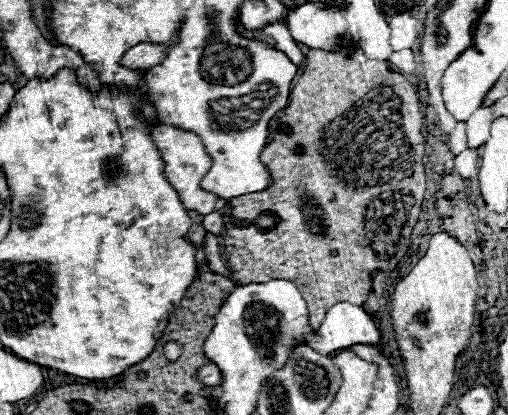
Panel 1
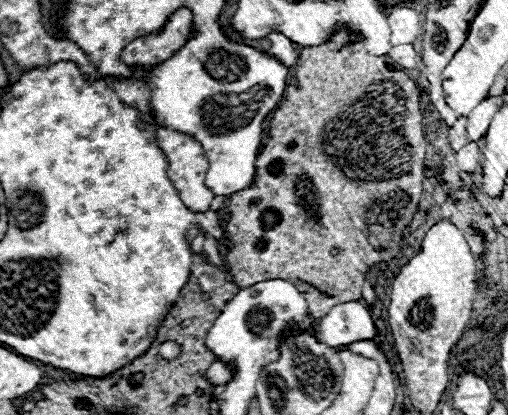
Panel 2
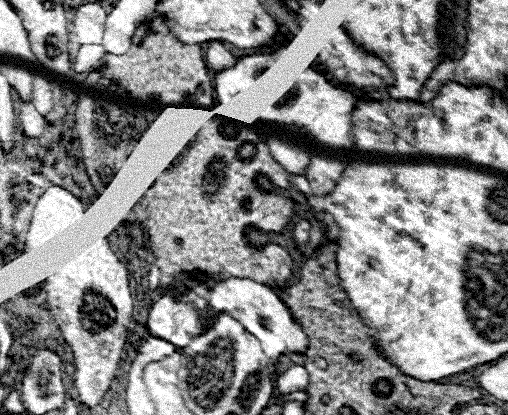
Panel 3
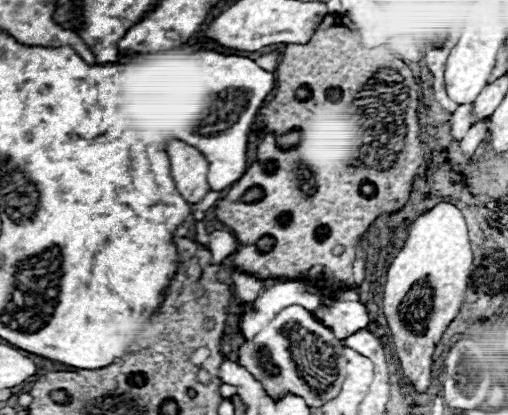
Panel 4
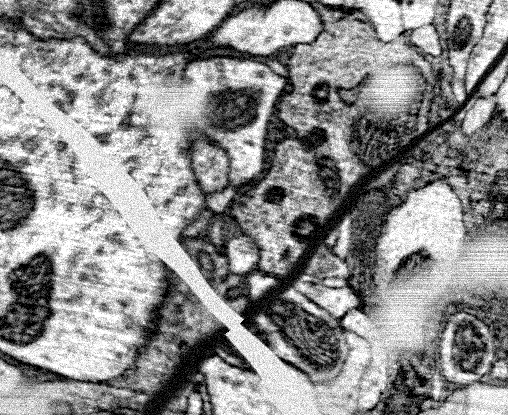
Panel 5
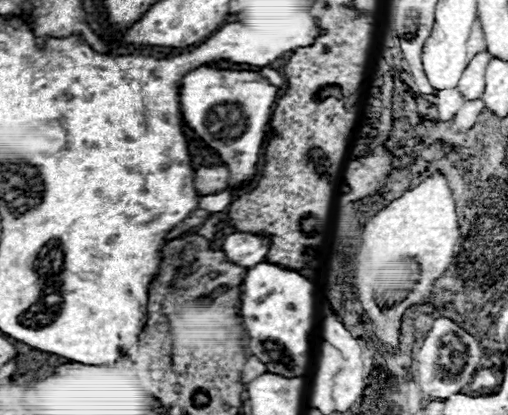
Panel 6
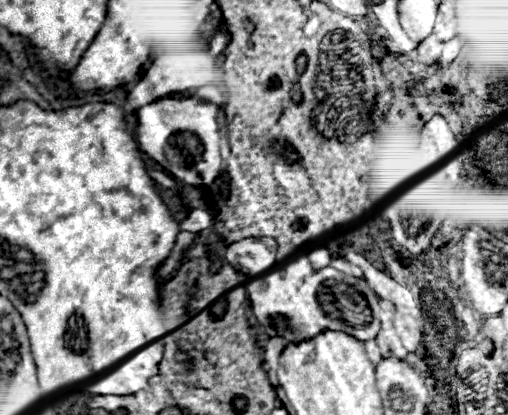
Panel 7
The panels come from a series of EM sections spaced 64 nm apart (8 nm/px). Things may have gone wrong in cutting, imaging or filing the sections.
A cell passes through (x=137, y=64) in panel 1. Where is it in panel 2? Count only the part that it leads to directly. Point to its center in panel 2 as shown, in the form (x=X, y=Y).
(x=155, y=49)

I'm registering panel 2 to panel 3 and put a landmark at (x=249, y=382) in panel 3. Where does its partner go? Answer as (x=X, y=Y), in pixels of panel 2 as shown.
(x=275, y=374)

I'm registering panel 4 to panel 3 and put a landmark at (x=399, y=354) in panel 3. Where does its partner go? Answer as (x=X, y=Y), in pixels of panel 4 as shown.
(x=120, y=347)

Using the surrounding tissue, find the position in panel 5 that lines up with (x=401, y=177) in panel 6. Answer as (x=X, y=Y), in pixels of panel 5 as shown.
(x=408, y=166)

